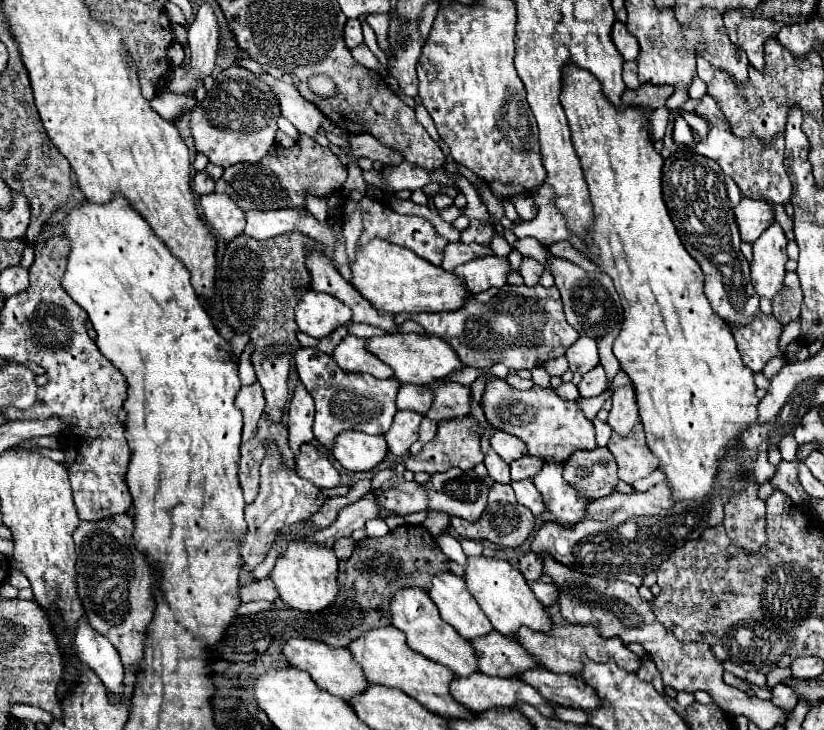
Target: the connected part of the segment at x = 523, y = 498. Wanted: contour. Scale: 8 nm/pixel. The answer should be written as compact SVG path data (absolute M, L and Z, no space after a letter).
M521 480L521 482L511 482L511 488L515 490L515 496L519 500L519 504L527 506L535 516L539 516L545 508L543 508L543 500L539 496L539 490L535 488L533 480Z

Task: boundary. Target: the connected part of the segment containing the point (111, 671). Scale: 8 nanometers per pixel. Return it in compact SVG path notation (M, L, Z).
M83 618L77 622L73 650L79 662L87 664L113 694L123 694L123 664L115 646Z

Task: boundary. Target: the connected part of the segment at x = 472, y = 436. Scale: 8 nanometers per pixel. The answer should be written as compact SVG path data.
M469 416L455 418L455 420L443 420L438 423L437 436L423 446L423 450L417 456L409 456L405 460L405 468L411 472L445 472L447 468L463 468L473 470L475 464L483 462L483 454L479 450L479 432L475 432L475 422Z

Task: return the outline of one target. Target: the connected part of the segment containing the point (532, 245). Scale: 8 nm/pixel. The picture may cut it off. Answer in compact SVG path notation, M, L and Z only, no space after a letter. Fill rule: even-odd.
M519 238L519 240L515 242L515 250L519 250L523 256L535 258L545 270L551 272L549 258L545 258L545 256L549 256L549 250L547 250L539 240L535 240L535 238Z

